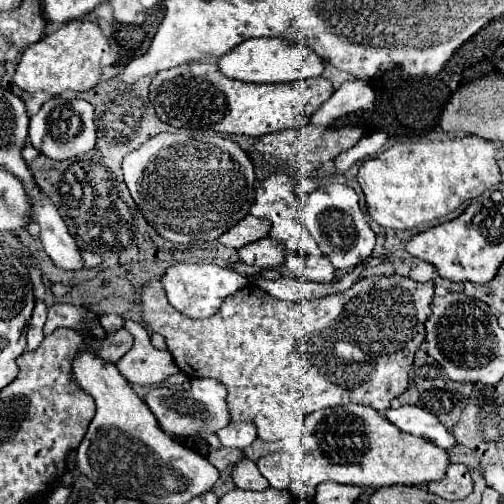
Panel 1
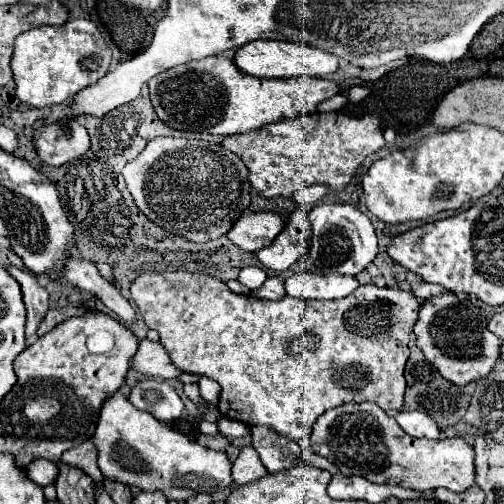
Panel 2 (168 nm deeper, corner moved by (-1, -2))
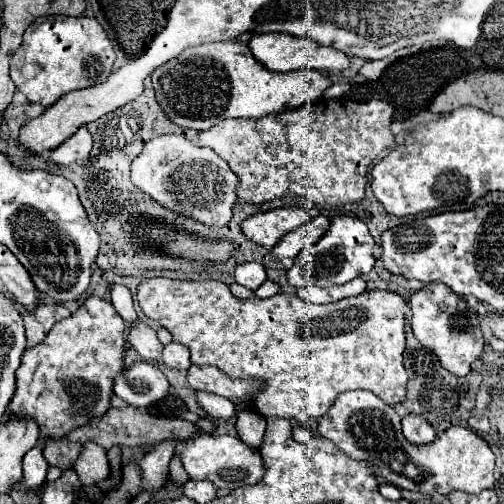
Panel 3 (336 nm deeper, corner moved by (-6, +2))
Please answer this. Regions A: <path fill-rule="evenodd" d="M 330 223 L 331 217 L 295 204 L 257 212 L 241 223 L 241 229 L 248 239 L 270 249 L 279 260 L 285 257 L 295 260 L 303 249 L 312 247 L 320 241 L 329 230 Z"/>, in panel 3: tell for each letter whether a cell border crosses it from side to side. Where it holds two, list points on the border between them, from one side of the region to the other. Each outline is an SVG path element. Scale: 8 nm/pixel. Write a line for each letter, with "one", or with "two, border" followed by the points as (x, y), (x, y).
A: two, border (314, 212), (305, 222), (290, 230), (270, 249)

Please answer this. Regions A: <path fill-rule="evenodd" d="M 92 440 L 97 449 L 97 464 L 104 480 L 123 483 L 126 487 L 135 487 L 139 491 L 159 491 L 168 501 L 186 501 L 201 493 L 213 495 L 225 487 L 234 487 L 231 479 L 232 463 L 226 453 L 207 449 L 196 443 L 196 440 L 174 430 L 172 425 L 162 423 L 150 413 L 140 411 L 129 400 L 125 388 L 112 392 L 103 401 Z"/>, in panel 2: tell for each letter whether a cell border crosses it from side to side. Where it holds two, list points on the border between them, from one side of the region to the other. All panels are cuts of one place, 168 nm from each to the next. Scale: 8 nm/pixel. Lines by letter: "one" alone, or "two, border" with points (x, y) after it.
A: one

